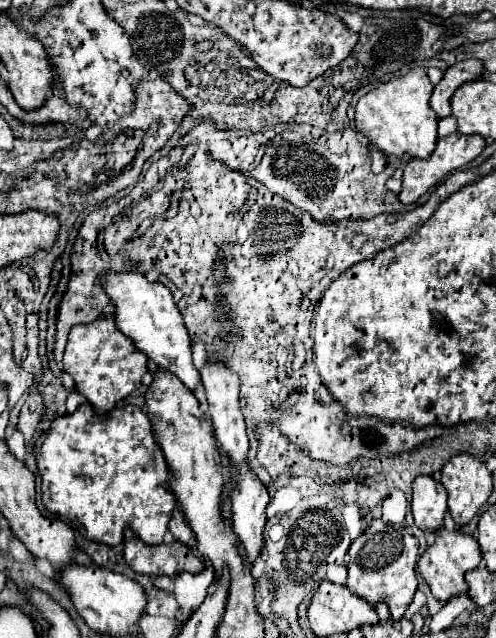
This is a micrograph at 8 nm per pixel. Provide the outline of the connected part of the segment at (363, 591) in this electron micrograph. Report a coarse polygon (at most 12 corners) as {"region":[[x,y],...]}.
{"region":[[375,519],[349,547],[347,587],[403,619],[417,539]]}

